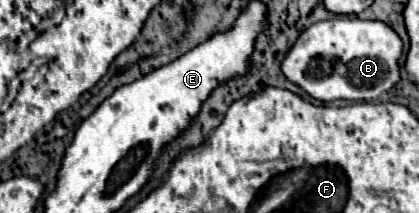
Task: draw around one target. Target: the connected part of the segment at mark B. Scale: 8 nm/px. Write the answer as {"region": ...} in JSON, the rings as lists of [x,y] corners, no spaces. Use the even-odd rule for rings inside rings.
{"region":[[[335,17],[319,21],[301,33],[293,49],[283,59],[283,73],[303,87],[313,99],[373,101],[399,83],[399,59],[403,41],[383,21],[363,21],[357,17]]]}

